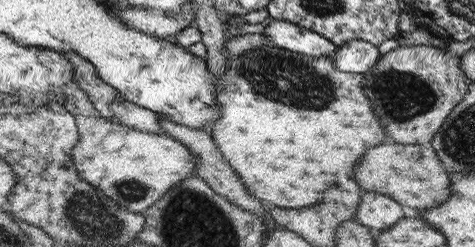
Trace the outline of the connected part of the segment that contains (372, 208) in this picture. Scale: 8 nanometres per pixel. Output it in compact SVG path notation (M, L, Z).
M364 192L360 198L360 204L358 204L358 212L353 220L373 231L381 231L392 227L402 217L404 217L402 206L398 202L394 202L392 198L382 196L382 194Z

